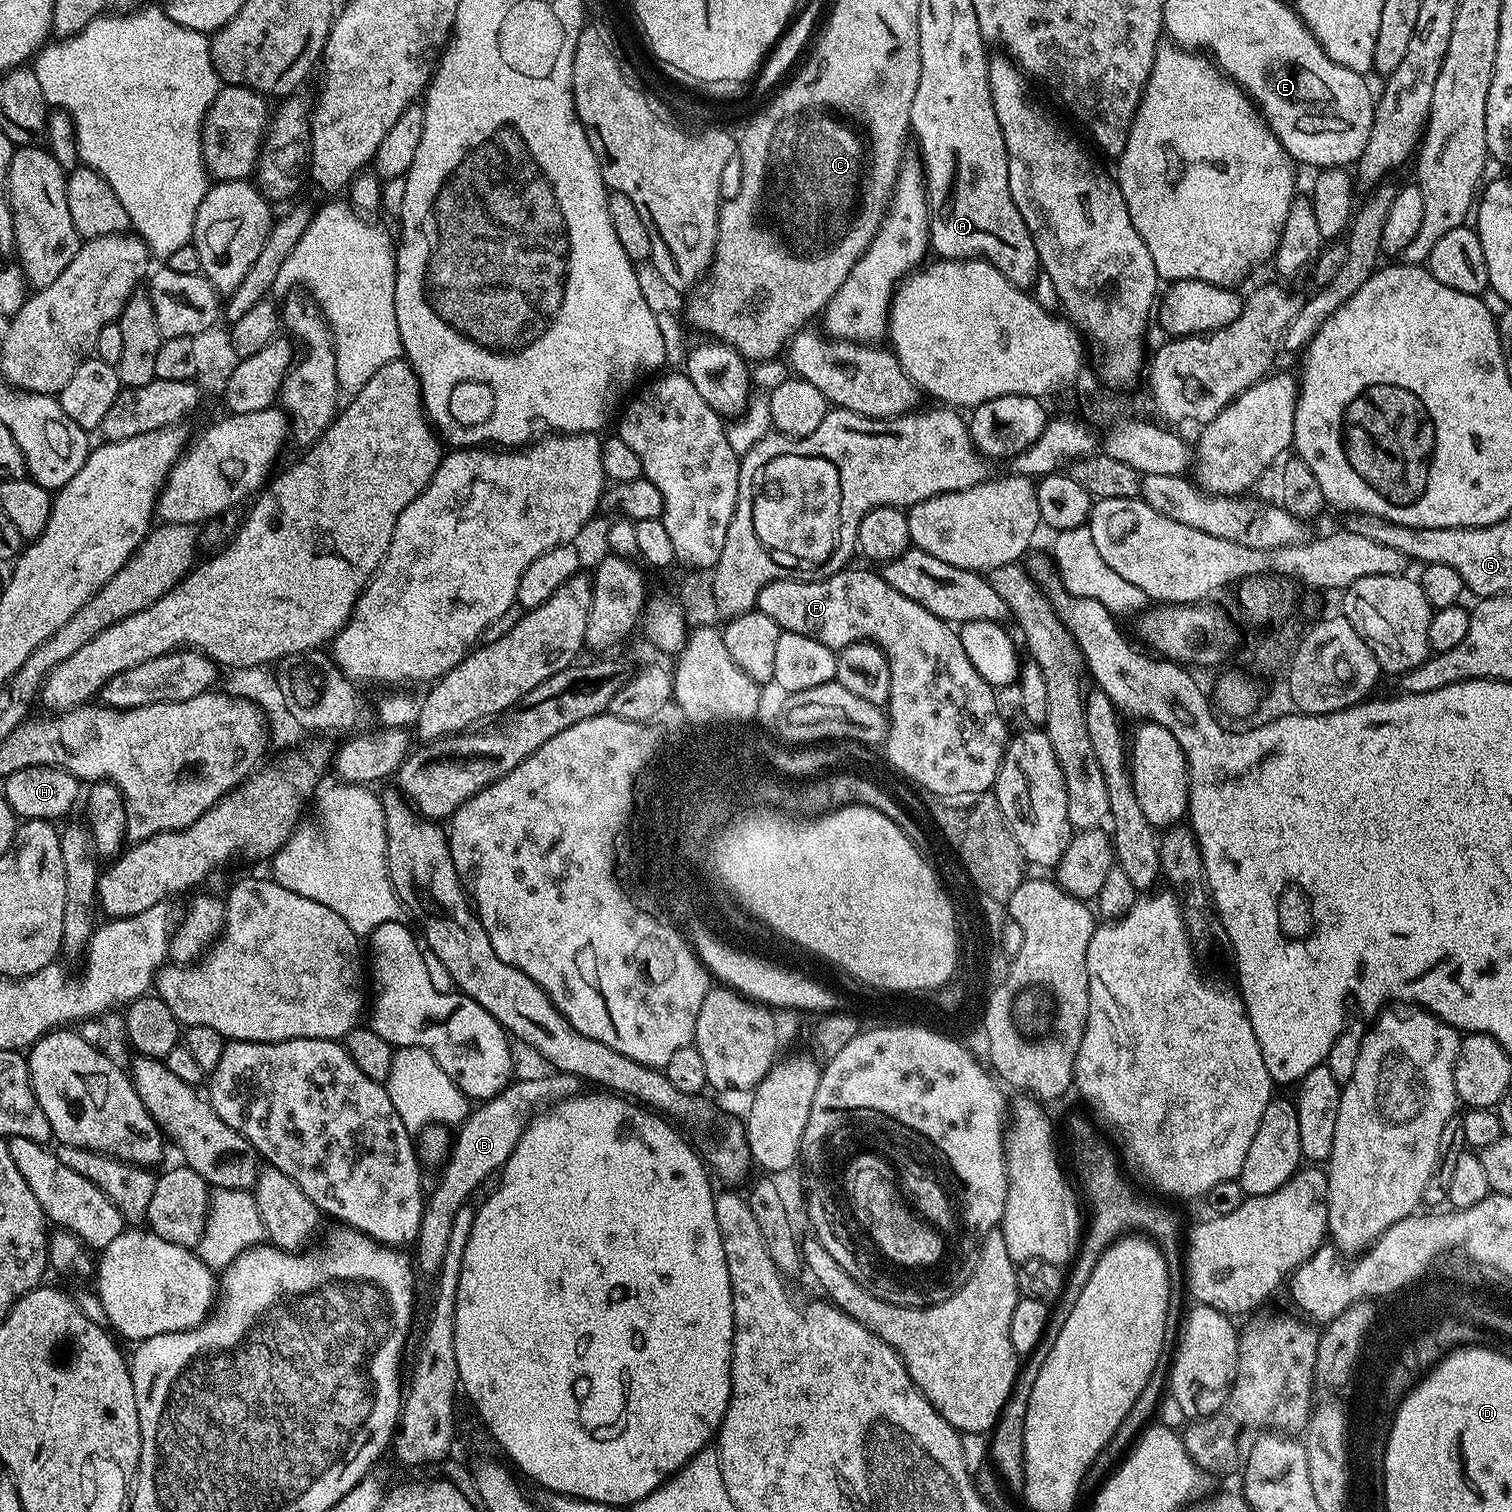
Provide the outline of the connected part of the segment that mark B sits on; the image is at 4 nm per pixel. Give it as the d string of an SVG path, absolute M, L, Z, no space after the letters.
M553 1071L551 1075L532 1076L529 1080L518 1081L517 1079L509 1083L508 1087L497 1096L477 1103L469 1111L463 1124L459 1125L457 1132L460 1133L457 1136L455 1134L451 1141L448 1158L442 1168L444 1177L437 1182L433 1192L431 1189L427 1197L420 1223L420 1233L416 1236L414 1262L423 1275L425 1272L426 1275L435 1277L439 1273L442 1258L446 1258L446 1246L450 1242L450 1226L454 1226L454 1218L458 1210L471 1201L468 1199L471 1198L472 1191L491 1172L496 1174L503 1169L510 1154L514 1154L514 1146L518 1146L518 1138L528 1127L534 1113L553 1102L575 1096L581 1091L580 1078L557 1071Z

